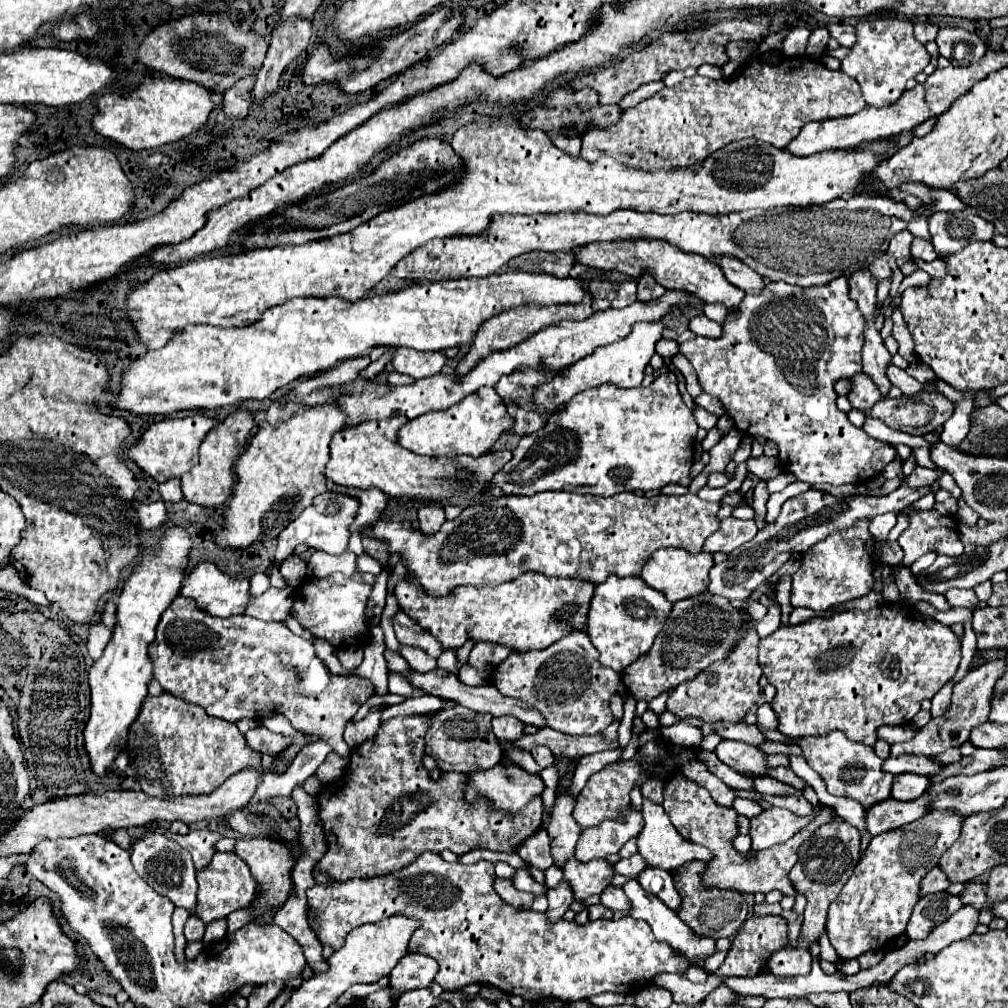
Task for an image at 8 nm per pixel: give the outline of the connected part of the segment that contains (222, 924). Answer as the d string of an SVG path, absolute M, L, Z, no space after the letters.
M219 919L219 921L211 921L209 925L205 925L205 937L203 943L211 945L221 941L227 935L227 919Z

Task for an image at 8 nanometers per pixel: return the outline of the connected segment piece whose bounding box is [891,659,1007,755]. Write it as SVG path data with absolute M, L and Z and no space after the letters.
M995 659L989 663L979 665L977 669L973 669L971 673L965 675L965 679L961 679L959 683L955 683L955 691L951 697L951 705L943 717L931 719L921 727L915 737L907 743L895 743L891 745L891 755L903 755L903 753L915 753L915 755L939 755L945 749L950 747L959 747L969 739L971 729L975 729L977 725L985 723L989 717L989 707L991 707L991 697L993 697L993 687L995 683L1005 675L1007 671L1007 663L1005 659Z

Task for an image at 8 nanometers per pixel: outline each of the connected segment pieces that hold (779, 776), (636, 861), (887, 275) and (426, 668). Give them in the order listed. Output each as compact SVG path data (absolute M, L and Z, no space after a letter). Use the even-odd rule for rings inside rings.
M775 767L765 776L787 783L801 791L809 785L806 781L798 777L789 767Z
M637 853L635 857L629 857L629 859L621 859L614 865L614 871L616 874L622 874L629 877L635 877L641 869L645 869L645 863L641 859L641 855ZM621 863L621 865L619 865Z
M881 259L873 261L873 265L869 265L869 267L871 267L871 275L873 275L875 283L879 283L879 281L883 281L883 279L891 279L891 277L893 277L891 267L889 267L887 263L883 263Z
M401 645L401 651L399 653L411 665L411 669L417 671L417 673L429 673L429 671L435 669L435 659L431 659L421 649L409 649L407 645Z

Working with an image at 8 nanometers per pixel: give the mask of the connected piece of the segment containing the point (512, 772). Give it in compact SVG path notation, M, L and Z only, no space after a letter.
M503 759L497 765L493 765L491 769L477 769L477 771L469 771L465 775L467 775L467 783L465 783L463 795L465 795L465 801L469 805L473 805L479 799L485 799L491 803L491 807L495 811L501 811L509 817L515 817L531 799L541 797L545 791L545 783L543 783L539 773L531 773L517 763L509 765Z

